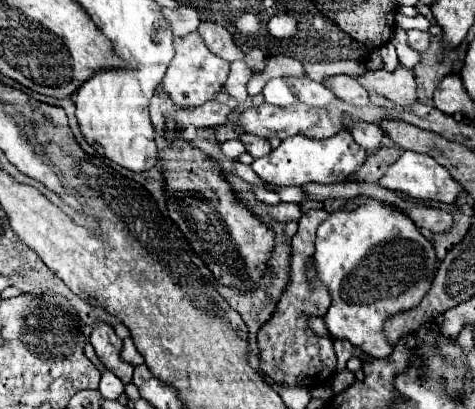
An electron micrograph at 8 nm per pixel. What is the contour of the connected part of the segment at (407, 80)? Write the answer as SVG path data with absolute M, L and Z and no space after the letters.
M397 66L393 72L387 70L369 70L361 76L357 76L359 84L367 90L375 90L383 94L385 98L393 100L399 106L411 106L417 104L417 88L415 88L415 76L411 68Z

